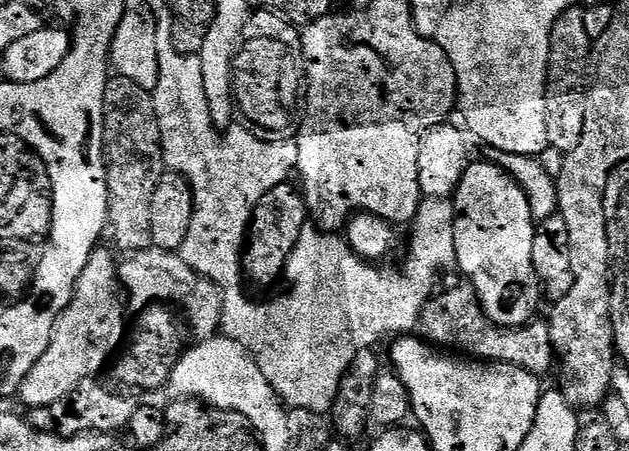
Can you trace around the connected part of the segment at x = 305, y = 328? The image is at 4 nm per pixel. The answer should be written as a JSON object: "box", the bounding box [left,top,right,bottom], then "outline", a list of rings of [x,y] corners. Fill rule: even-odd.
{"box":[152,17,456,414],"outline":[[[169,17],[157,19],[158,32],[156,36],[156,46],[158,48],[158,55],[160,56],[160,80],[156,84],[156,88],[152,91],[154,98],[154,107],[156,108],[156,116],[158,123],[162,129],[162,155],[166,158],[167,167],[175,174],[182,174],[187,180],[190,181],[190,187],[194,193],[194,211],[192,212],[192,228],[188,228],[188,237],[184,239],[184,244],[181,248],[181,256],[190,267],[197,274],[202,274],[206,278],[211,278],[222,290],[222,313],[224,315],[225,325],[230,325],[228,330],[229,337],[238,339],[247,350],[253,354],[254,359],[258,361],[258,367],[268,380],[271,387],[273,387],[275,394],[287,407],[290,408],[308,408],[312,412],[320,412],[326,414],[333,411],[334,401],[336,400],[336,392],[340,388],[340,380],[344,376],[344,372],[348,368],[348,364],[352,364],[352,360],[358,357],[359,352],[362,350],[369,350],[377,347],[377,342],[381,338],[389,339],[391,336],[406,336],[411,333],[410,330],[419,325],[422,316],[422,307],[435,293],[436,287],[439,285],[438,277],[441,276],[445,270],[454,270],[456,266],[456,240],[454,239],[454,204],[450,198],[422,198],[422,203],[418,209],[418,215],[414,217],[412,229],[414,231],[410,234],[410,246],[414,249],[414,258],[410,258],[403,264],[402,270],[381,270],[381,265],[371,264],[363,255],[358,254],[346,241],[345,237],[338,232],[327,232],[313,224],[308,224],[300,232],[300,240],[296,244],[296,248],[292,252],[292,256],[286,265],[286,272],[284,275],[285,281],[290,281],[290,287],[287,288],[286,294],[282,294],[279,298],[274,298],[271,302],[253,302],[252,299],[246,298],[246,294],[242,291],[242,282],[244,283],[244,275],[242,272],[242,252],[246,235],[250,228],[250,216],[254,212],[254,207],[258,204],[260,197],[260,189],[258,190],[258,182],[266,182],[267,187],[277,186],[279,182],[287,181],[288,175],[292,170],[292,146],[289,141],[274,141],[267,140],[265,137],[259,136],[257,133],[246,130],[234,130],[230,128],[225,131],[226,134],[221,138],[219,127],[215,126],[214,120],[210,115],[210,105],[204,94],[204,68],[202,67],[202,60],[198,54],[181,54],[174,40],[174,30],[170,26],[171,19]]]}

